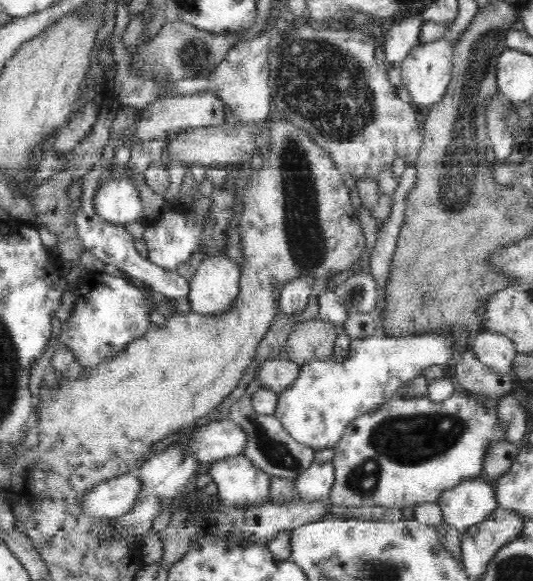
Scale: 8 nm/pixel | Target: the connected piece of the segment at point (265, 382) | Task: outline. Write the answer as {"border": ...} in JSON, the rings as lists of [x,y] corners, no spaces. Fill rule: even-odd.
{"border":[[[269,357],[260,363],[255,372],[255,378],[261,382],[261,387],[277,392],[289,387],[299,375],[301,365],[288,357]]]}

